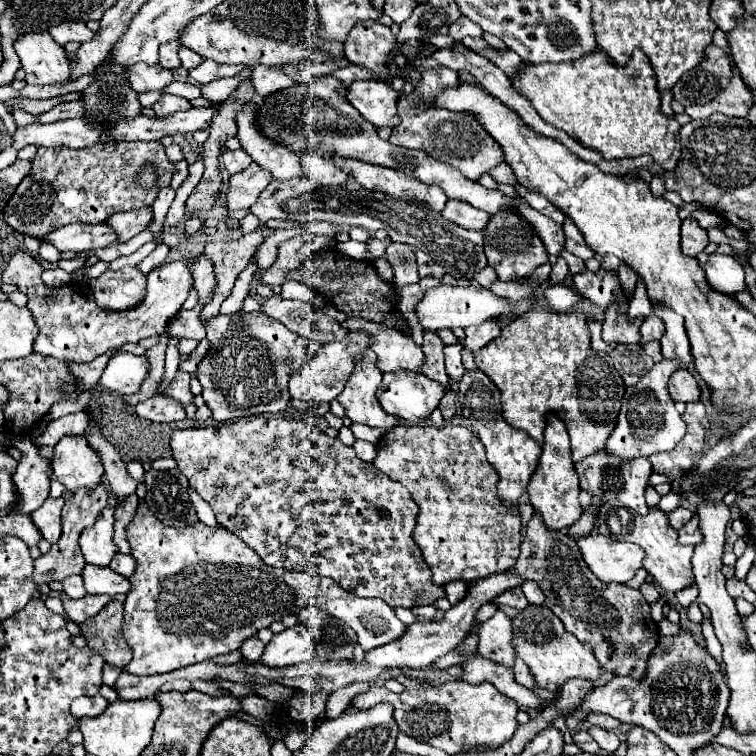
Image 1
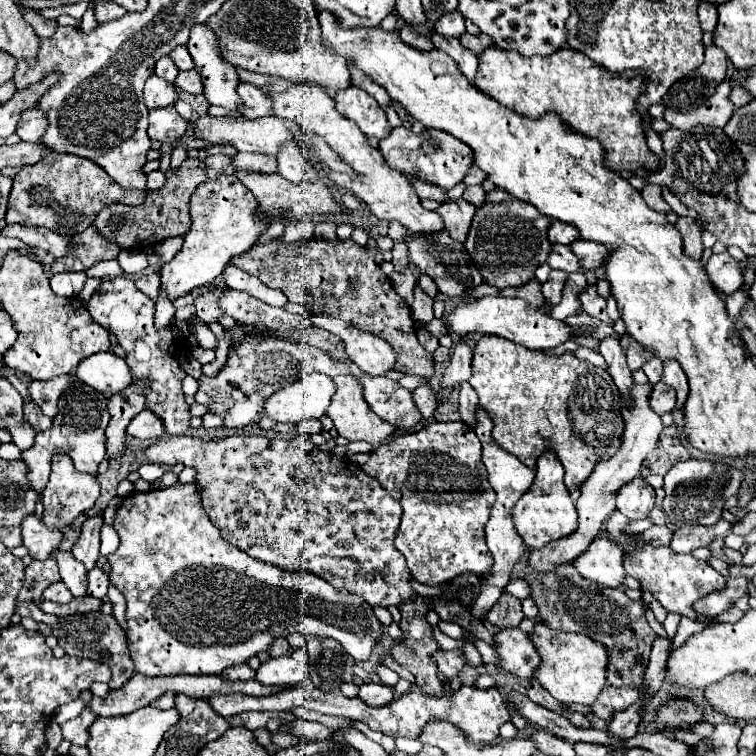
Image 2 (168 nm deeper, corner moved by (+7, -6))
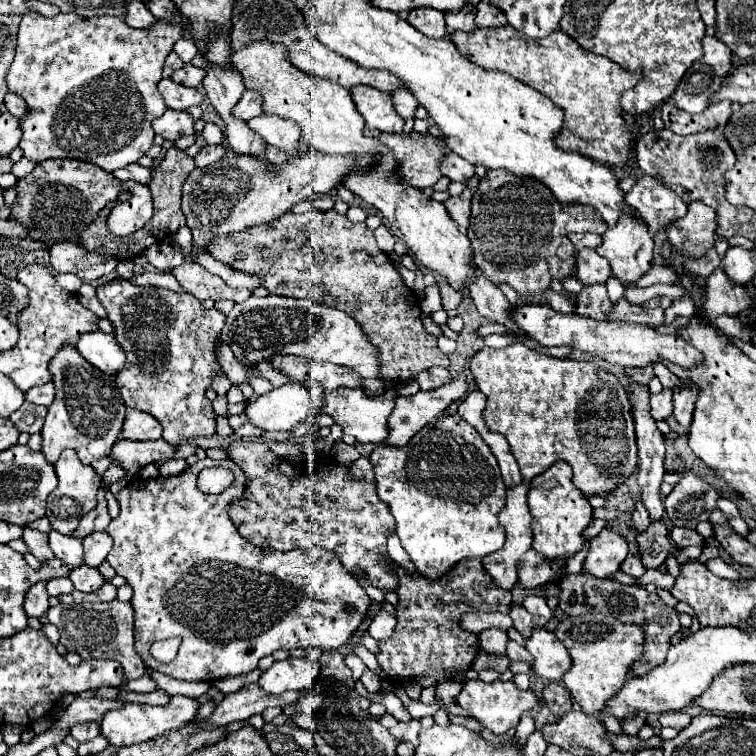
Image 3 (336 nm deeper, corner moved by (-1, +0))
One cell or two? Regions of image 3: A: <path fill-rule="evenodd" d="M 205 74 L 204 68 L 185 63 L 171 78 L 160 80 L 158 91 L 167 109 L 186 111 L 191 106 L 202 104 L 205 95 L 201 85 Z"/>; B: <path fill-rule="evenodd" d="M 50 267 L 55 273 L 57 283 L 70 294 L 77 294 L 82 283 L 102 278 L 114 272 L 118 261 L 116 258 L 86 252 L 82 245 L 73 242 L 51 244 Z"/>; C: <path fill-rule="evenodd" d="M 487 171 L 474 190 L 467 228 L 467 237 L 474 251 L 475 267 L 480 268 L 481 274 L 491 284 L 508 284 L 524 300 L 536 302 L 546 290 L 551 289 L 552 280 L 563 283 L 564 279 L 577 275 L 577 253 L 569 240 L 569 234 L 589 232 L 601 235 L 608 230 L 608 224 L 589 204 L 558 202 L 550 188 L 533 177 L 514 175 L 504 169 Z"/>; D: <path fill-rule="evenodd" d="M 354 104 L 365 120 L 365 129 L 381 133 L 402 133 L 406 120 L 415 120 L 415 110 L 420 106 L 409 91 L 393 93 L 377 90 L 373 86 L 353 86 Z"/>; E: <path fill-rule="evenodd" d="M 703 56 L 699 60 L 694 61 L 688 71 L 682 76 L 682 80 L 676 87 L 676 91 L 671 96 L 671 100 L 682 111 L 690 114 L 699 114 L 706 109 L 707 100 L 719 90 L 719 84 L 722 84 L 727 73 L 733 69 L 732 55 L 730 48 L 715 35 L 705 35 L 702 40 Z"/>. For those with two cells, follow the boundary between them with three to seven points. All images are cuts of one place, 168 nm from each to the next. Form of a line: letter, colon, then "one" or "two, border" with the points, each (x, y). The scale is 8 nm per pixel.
A: two, border (170, 78), (182, 85), (200, 88)
B: two, border (55, 273), (71, 272), (83, 282)
C: one
D: two, border (391, 93), (395, 111), (404, 121)
E: one

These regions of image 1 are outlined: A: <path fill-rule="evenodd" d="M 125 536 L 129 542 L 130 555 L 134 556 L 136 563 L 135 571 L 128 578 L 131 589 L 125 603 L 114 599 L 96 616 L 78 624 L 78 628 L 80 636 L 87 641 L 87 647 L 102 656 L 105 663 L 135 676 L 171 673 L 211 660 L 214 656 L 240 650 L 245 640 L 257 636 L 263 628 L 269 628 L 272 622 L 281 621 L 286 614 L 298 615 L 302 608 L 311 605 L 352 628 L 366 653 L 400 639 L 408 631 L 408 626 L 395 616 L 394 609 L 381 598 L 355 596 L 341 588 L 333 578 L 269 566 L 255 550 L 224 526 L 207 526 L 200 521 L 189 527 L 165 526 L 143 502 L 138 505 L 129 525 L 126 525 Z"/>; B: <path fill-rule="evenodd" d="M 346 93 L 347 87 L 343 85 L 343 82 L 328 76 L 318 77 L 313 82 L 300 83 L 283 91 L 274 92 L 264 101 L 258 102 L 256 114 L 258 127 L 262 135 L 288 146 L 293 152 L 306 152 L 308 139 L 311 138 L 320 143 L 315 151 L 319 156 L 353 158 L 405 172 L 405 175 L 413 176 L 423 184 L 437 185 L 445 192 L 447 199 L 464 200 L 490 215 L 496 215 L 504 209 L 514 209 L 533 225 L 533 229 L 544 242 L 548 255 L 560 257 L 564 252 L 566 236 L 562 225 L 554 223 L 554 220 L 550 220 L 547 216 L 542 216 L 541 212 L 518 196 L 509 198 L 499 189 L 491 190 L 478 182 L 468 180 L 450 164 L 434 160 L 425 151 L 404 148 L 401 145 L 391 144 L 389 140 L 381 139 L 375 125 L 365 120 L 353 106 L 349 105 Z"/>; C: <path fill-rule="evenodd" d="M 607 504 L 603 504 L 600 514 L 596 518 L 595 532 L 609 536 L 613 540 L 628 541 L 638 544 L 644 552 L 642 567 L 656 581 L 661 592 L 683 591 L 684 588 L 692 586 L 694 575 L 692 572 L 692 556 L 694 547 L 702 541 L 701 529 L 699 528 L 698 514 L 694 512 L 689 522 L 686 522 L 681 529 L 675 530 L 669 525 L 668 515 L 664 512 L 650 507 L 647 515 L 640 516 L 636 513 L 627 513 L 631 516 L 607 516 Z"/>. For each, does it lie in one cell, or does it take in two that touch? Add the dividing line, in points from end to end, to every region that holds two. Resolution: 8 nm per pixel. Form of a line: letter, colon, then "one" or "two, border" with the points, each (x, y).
A: two, border (124, 603), (121, 630), (122, 636), (132, 652), (132, 657), (124, 668)
B: one
C: two, border (678, 530), (677, 539), (681, 543), (694, 546)

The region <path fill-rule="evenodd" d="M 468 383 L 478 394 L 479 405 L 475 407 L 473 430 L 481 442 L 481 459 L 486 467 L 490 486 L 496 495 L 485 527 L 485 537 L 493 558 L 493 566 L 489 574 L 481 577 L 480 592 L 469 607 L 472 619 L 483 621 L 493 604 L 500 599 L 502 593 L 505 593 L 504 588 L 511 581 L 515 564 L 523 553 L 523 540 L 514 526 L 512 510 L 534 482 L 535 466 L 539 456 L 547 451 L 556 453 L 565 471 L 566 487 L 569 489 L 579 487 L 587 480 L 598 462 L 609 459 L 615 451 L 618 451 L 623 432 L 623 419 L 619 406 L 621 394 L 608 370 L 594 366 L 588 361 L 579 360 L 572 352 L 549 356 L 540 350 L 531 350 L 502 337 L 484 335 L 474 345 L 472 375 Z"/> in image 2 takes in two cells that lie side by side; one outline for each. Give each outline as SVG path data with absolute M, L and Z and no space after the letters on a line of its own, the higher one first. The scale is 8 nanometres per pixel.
M484 335L474 345L472 375L468 383L478 394L479 405L493 420L491 435L494 442L531 468L535 468L539 456L544 452L556 453L564 468L564 482L569 489L583 484L598 462L609 459L618 451L623 432L619 406L621 394L608 370L579 360L572 352L549 356L502 337Z
M477 405L474 415L475 426L473 430L481 442L481 459L483 465L486 467L490 486L492 486L496 495L495 502L491 507L490 517L485 527L485 537L488 549L490 549L493 558L493 566L489 574L485 574L481 577L480 592L476 595L474 603L469 607L472 619L483 621L485 620L486 613L492 609L493 604L500 599L502 593L505 593L504 588L506 584L511 581L515 564L520 560L523 553L523 540L514 526L512 510L516 502L530 489L530 485L534 482L535 468L526 466L517 456L500 448L500 446L494 442L494 438L492 438L491 435L493 420L490 419L484 407Z

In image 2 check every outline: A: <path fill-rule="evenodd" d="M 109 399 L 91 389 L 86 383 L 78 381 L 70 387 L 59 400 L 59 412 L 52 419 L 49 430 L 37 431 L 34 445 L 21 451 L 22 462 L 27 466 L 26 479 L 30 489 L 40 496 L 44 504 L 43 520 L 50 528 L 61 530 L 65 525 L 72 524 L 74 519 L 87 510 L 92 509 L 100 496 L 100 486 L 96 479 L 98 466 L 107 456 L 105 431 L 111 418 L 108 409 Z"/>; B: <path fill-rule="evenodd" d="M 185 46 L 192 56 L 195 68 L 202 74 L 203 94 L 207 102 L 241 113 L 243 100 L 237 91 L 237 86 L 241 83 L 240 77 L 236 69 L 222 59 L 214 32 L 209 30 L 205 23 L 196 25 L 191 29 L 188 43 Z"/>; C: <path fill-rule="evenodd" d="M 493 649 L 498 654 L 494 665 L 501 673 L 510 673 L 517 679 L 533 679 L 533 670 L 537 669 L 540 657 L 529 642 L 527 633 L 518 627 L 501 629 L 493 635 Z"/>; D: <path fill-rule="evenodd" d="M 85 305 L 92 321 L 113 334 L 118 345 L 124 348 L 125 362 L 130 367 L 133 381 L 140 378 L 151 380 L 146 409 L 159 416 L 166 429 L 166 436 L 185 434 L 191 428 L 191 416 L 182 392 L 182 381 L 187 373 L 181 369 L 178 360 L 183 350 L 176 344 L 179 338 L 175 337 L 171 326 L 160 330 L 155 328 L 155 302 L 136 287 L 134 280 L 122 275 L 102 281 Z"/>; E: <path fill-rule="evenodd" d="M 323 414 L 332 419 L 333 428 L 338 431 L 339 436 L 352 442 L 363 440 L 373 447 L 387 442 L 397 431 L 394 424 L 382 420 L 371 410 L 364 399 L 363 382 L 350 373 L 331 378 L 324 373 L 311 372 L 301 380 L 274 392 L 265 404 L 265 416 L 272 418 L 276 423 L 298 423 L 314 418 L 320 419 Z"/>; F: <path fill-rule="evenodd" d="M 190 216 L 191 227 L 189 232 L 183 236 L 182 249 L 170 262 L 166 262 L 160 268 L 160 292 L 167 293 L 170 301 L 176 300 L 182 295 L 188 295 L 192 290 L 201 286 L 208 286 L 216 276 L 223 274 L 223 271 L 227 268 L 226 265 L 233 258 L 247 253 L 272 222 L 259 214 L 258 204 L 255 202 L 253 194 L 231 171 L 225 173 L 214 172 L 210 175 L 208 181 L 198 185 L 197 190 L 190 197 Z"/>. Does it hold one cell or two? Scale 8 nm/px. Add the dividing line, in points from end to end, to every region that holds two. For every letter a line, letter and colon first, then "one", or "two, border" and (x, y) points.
A: two, border (95, 477), (78, 471), (72, 460), (59, 452), (50, 459), (49, 476), (40, 495)
B: one
C: one
D: one
E: two, border (333, 378), (335, 391), (330, 398), (325, 413)
F: one

